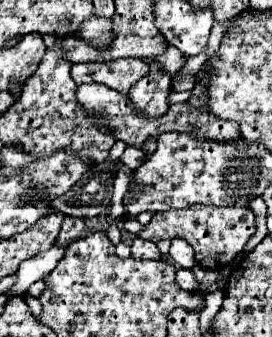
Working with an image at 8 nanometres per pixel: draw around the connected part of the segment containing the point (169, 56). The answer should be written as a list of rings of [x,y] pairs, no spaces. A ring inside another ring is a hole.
[[[167,45],[167,49],[165,49],[165,53],[163,55],[159,55],[157,57],[157,61],[163,65],[163,69],[165,69],[165,73],[167,75],[175,75],[175,73],[179,73],[179,69],[185,65],[185,57],[181,55],[181,51],[177,49],[177,47],[173,47],[173,45]]]

